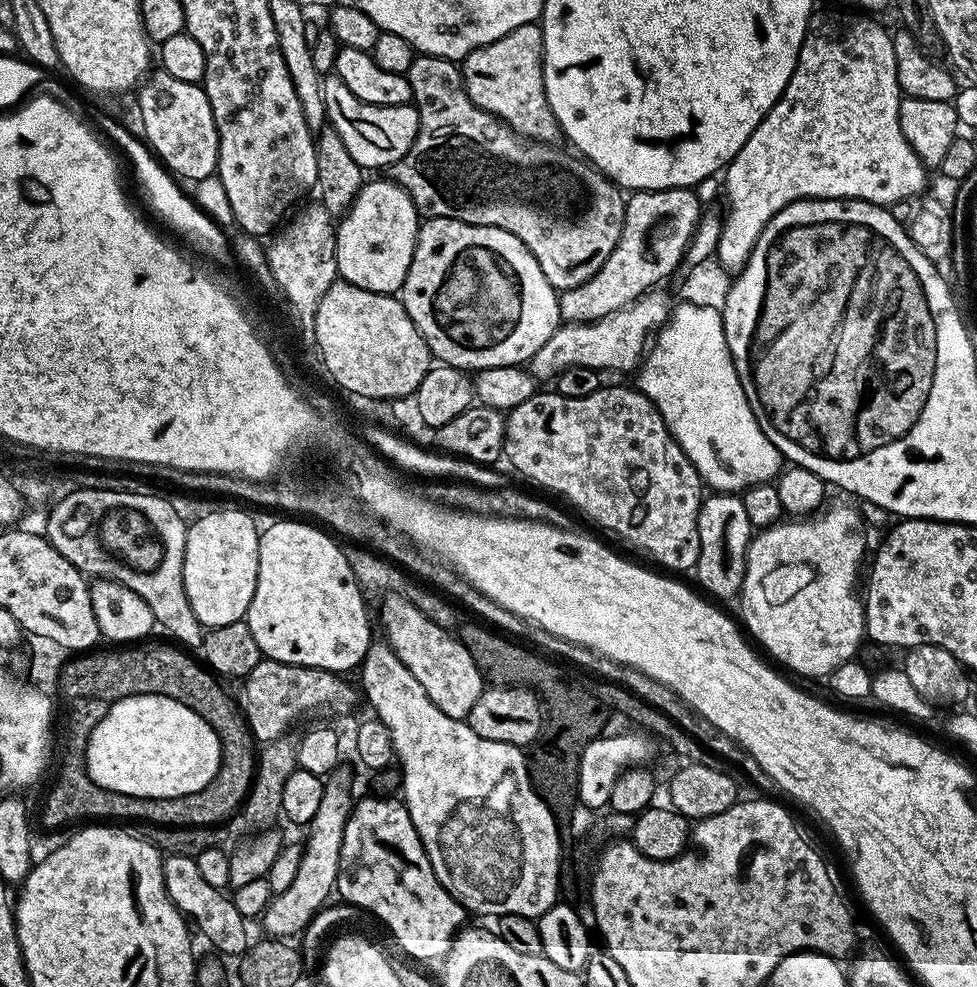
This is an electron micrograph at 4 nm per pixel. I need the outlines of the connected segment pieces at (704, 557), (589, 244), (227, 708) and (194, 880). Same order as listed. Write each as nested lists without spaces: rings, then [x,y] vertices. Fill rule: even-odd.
[[[716,492],[705,499],[698,514],[698,542],[700,553],[696,559],[694,575],[700,579],[703,591],[709,597],[721,596],[728,600],[739,597],[748,561],[748,547],[754,529],[748,520],[746,506],[739,495],[731,492]],[[712,595],[712,596],[711,596]]]
[[[416,54],[413,55],[412,65],[406,75],[408,85],[412,88],[412,100],[415,107],[420,110],[420,125],[414,146],[410,146],[410,150],[406,150],[406,154],[397,164],[391,165],[390,176],[406,190],[406,194],[410,194],[417,213],[424,218],[450,218],[451,220],[461,220],[467,224],[494,226],[514,234],[514,238],[523,242],[526,250],[530,250],[530,254],[534,254],[534,258],[538,258],[538,266],[542,266],[542,274],[546,274],[552,287],[557,290],[582,286],[582,282],[594,278],[594,274],[598,274],[598,270],[602,270],[606,258],[610,258],[610,254],[614,254],[614,246],[618,246],[618,238],[622,238],[625,193],[613,184],[604,173],[596,171],[593,165],[579,155],[573,154],[571,151],[568,151],[569,153],[563,152],[562,149],[555,148],[557,145],[552,142],[541,142],[517,136],[515,130],[506,121],[478,107],[470,98],[468,91],[464,89],[461,69],[453,61],[443,60],[437,56]]]
[[[136,642],[131,646],[112,646],[107,649],[110,653],[108,666],[110,676],[116,676],[116,682],[120,682],[124,688],[132,688],[132,696],[142,694],[154,694],[174,698],[182,702],[182,706],[190,706],[199,716],[207,716],[214,734],[218,734],[220,743],[220,769],[218,774],[202,790],[194,794],[186,794],[178,798],[166,798],[165,800],[141,800],[138,796],[123,796],[117,792],[106,790],[98,786],[88,776],[84,768],[76,768],[76,752],[72,756],[62,756],[60,773],[44,800],[44,825],[48,830],[60,830],[71,820],[84,820],[80,822],[124,822],[120,820],[132,820],[131,822],[143,822],[146,824],[162,824],[170,828],[189,828],[190,826],[220,826],[228,815],[235,813],[243,804],[248,792],[252,789],[252,778],[256,775],[256,758],[258,755],[258,741],[252,736],[248,720],[244,717],[241,705],[236,704],[228,697],[228,692],[223,688],[221,681],[195,655],[189,654],[183,647],[175,643],[148,644],[152,642]]]
[[[190,856],[163,857],[164,862],[164,885],[168,891],[168,897],[172,899],[172,905],[193,925],[200,927],[200,932],[217,948],[217,953],[225,952],[228,956],[239,958],[248,951],[250,939],[248,940],[248,928],[246,918],[238,914],[231,895],[225,894],[221,889],[209,886],[198,874],[198,862]]]

